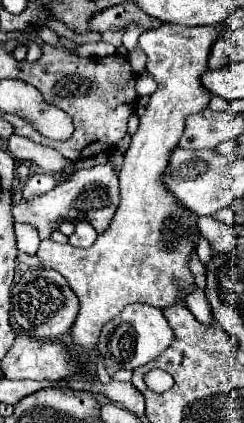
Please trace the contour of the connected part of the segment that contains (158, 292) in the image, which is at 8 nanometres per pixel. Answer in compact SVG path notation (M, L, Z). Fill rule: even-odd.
M223 23L207 27L163 25L141 33L139 47L147 55L147 71L159 87L151 95L139 129L123 155L125 163L119 171L121 203L111 225L99 233L95 243L87 249L45 239L35 253L43 267L59 271L79 297L79 315L71 329L71 349L83 359L95 351L101 327L107 319L117 317L127 305L145 303L167 307L181 303L185 295L195 289L189 261L199 241L197 215L175 199L163 177L171 151L183 135L185 117L203 111L211 99L211 93L199 83L199 75L207 69L211 43L221 31Z

